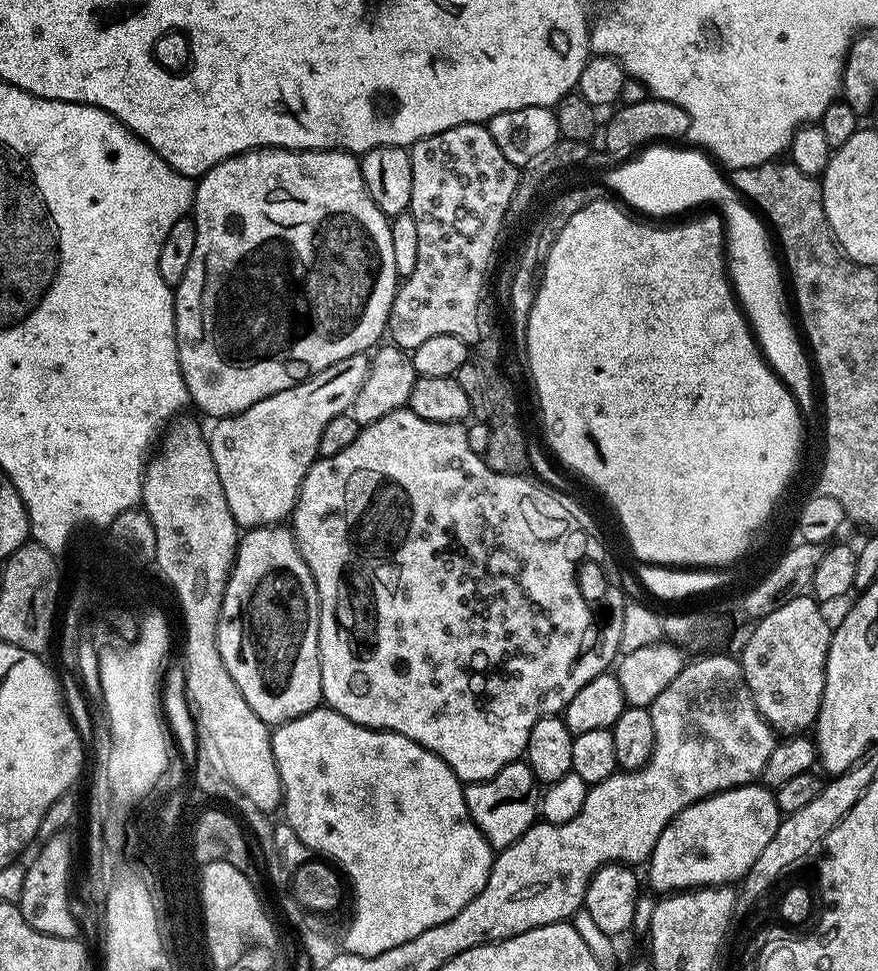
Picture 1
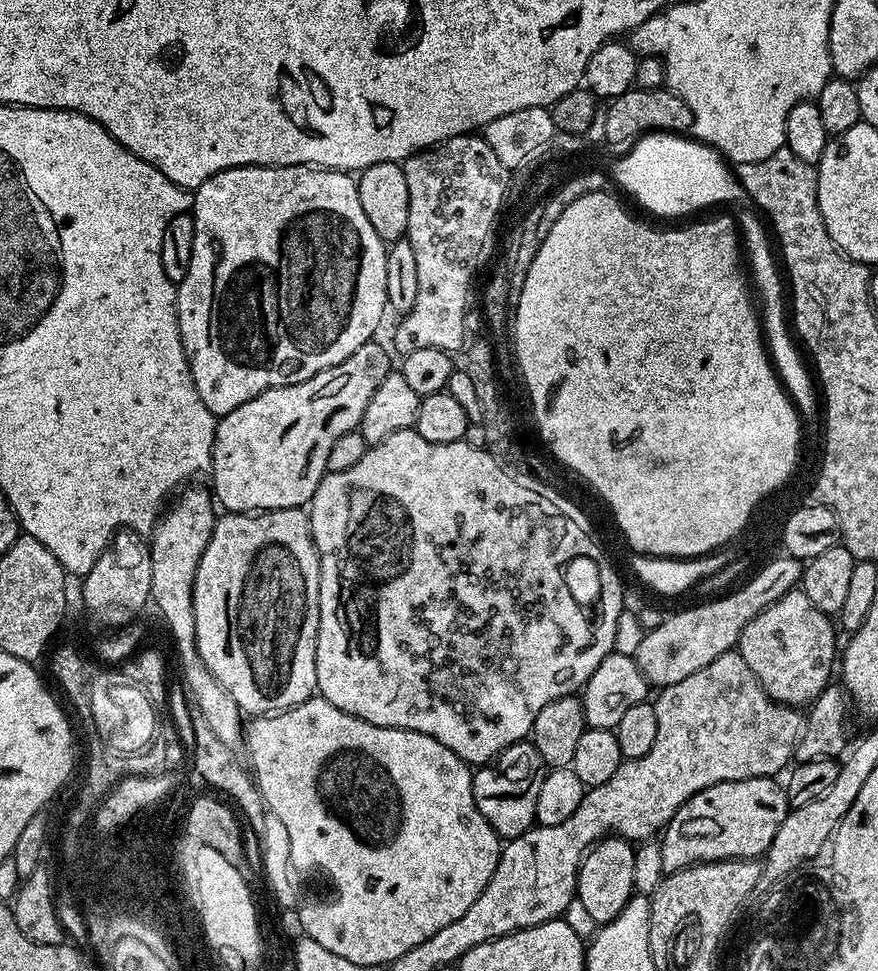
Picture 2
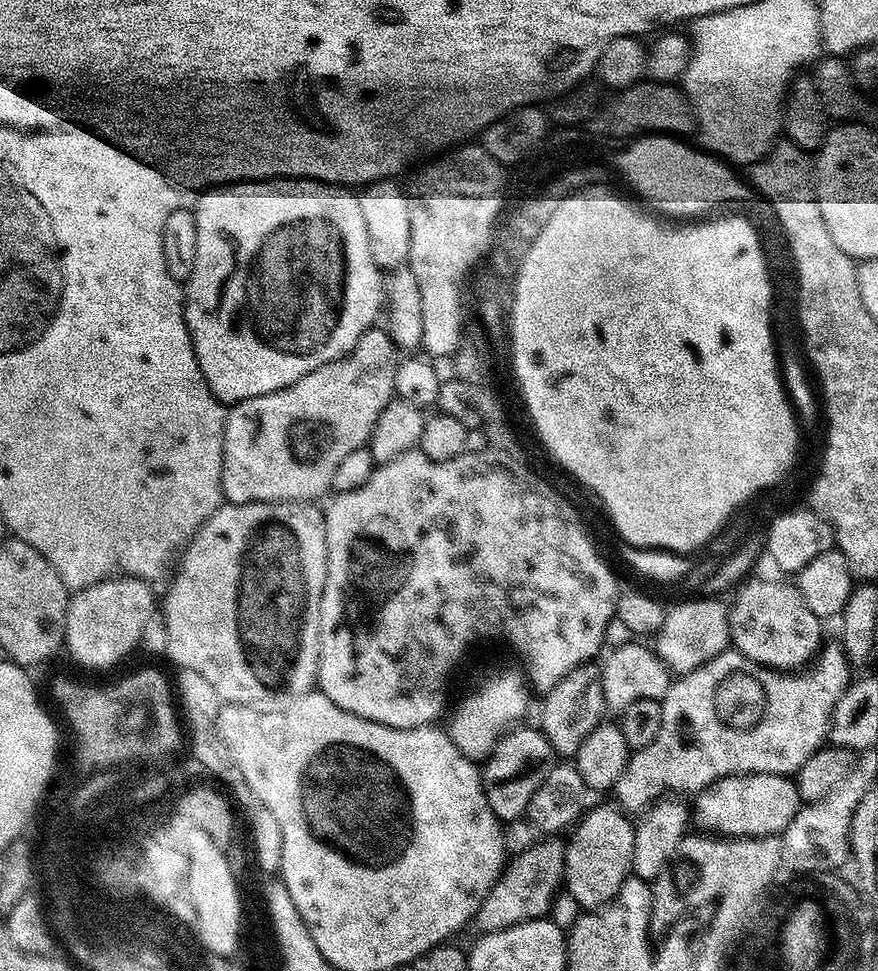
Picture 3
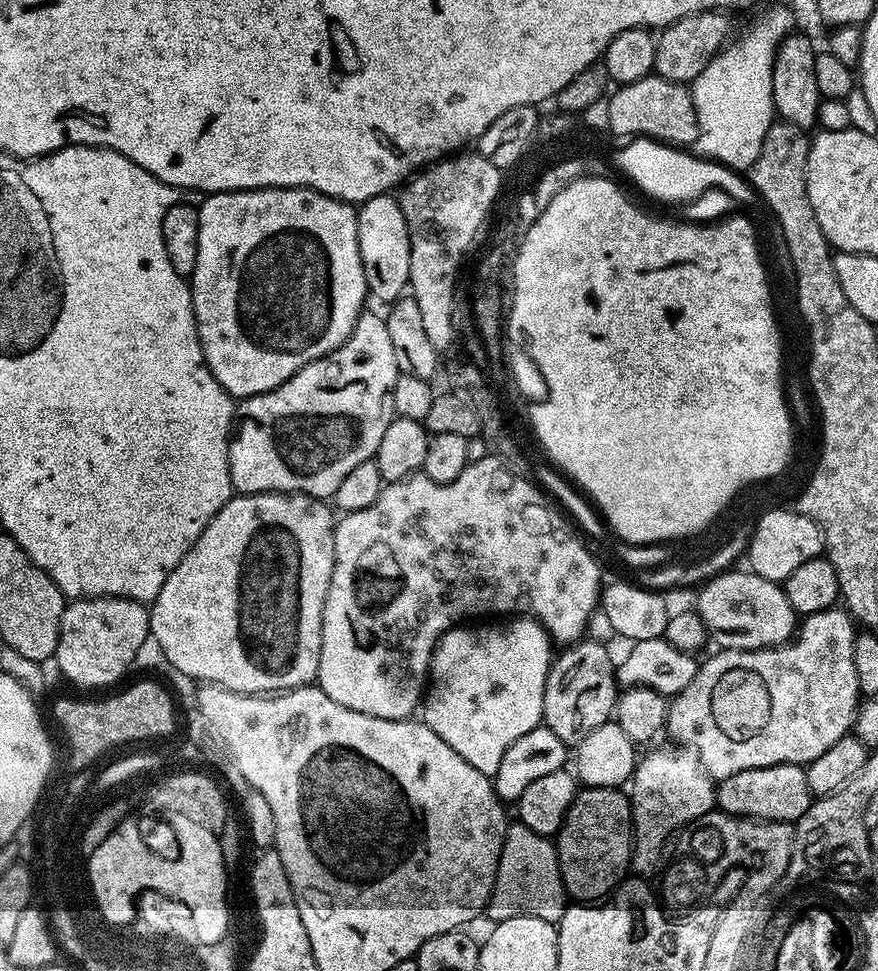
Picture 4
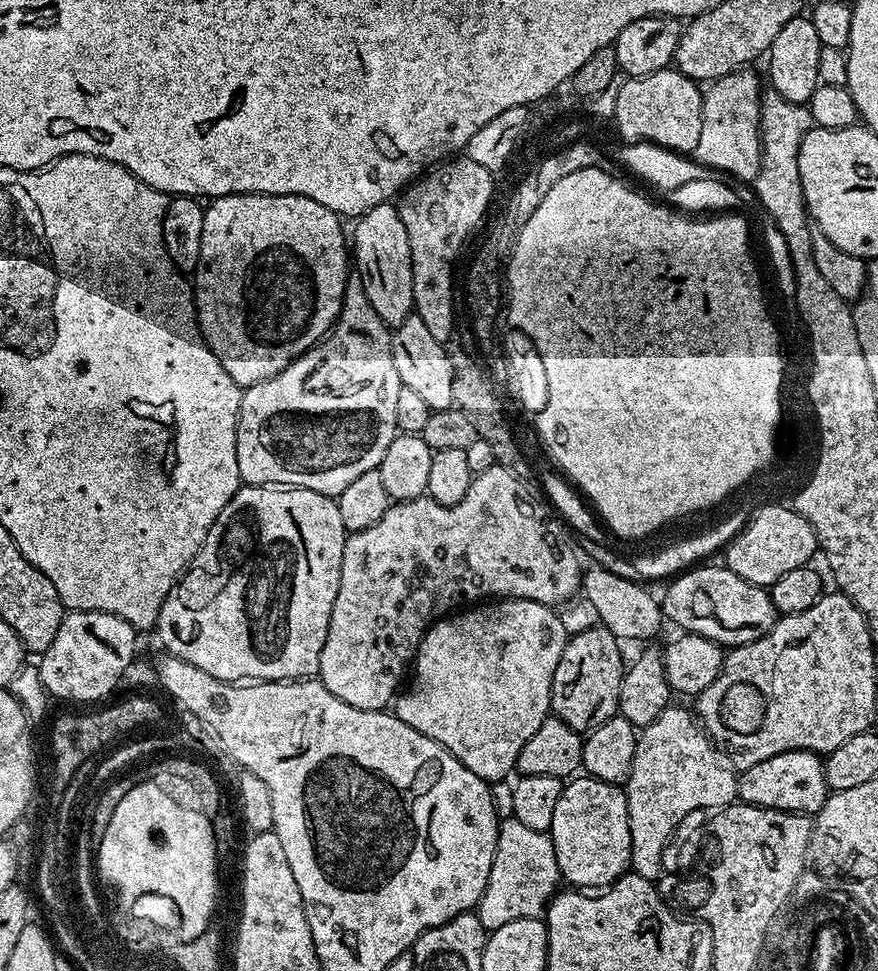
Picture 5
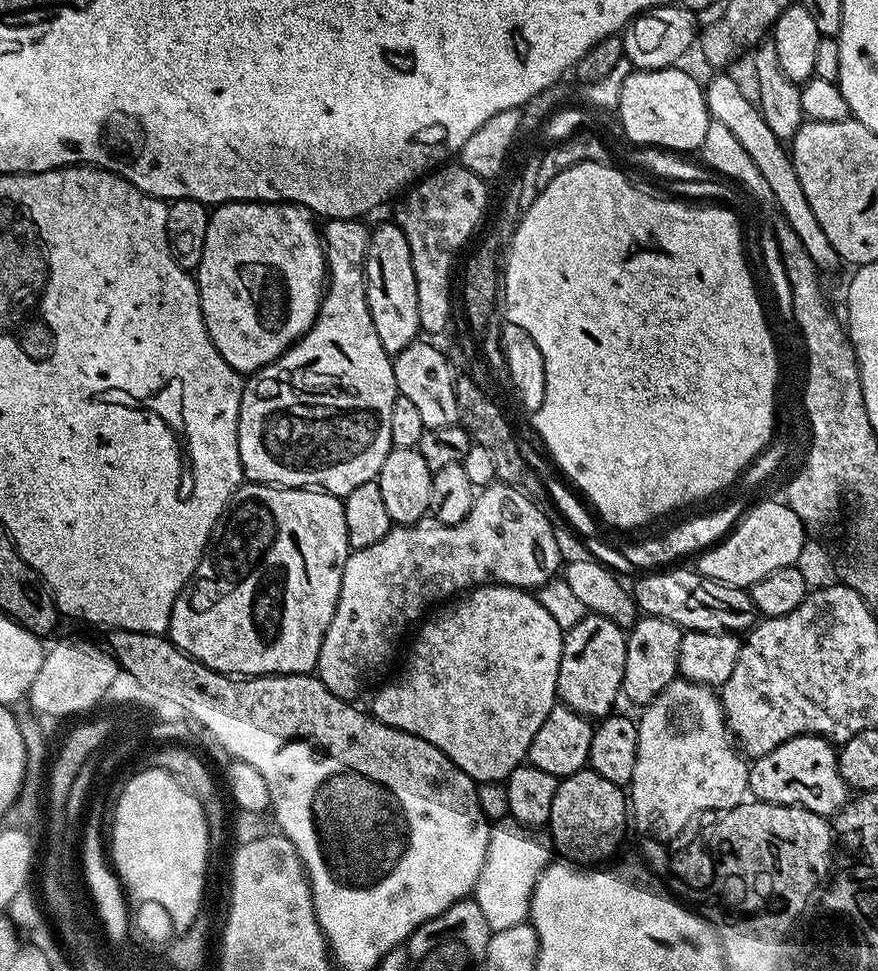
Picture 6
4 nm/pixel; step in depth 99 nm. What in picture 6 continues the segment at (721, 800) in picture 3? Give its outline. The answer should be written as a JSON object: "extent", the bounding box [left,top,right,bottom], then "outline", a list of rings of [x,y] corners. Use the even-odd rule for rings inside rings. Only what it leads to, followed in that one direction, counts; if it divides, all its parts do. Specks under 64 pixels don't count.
{"extent":[748,736,850,818],"outline":[[[799,736],[782,742],[770,754],[757,756],[748,770],[748,791],[757,801],[804,807],[825,818],[835,817],[848,803],[850,789],[838,772],[837,749],[821,736]]]}

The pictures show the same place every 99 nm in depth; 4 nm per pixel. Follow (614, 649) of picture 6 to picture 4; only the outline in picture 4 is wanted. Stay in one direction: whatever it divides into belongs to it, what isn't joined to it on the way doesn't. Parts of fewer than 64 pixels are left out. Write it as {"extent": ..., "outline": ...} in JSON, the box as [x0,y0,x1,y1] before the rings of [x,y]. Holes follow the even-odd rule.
{"extent":[543,639,618,746],"outline":[[[581,639],[565,647],[564,652],[552,661],[551,671],[544,687],[543,727],[554,730],[558,738],[569,746],[575,746],[598,726],[609,723],[616,711],[618,685],[616,682],[616,664],[609,649],[597,640]]]}

